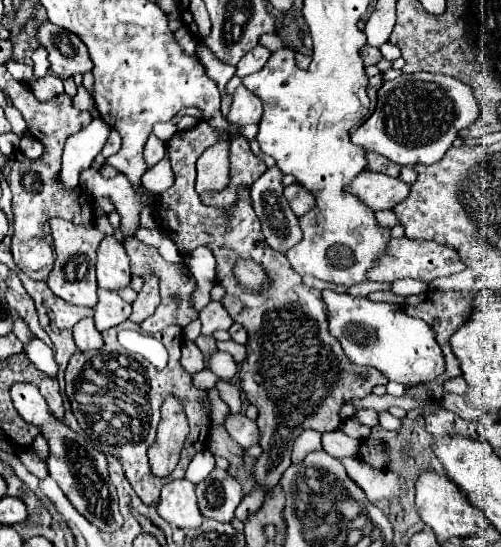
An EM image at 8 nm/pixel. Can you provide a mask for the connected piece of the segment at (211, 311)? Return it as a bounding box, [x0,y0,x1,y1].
[199,301,233,335]

